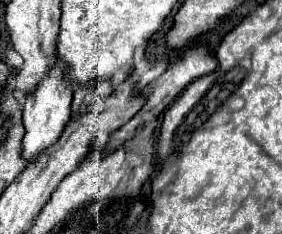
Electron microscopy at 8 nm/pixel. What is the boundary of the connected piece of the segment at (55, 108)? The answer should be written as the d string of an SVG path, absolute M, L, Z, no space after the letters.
M56 62L56 70L52 70L52 74L44 78L44 82L40 82L36 92L26 98L22 110L22 122L26 128L26 134L22 138L22 158L26 160L26 164L32 164L46 148L56 144L70 120L70 102L72 90L68 90L68 86L60 86L60 62Z

